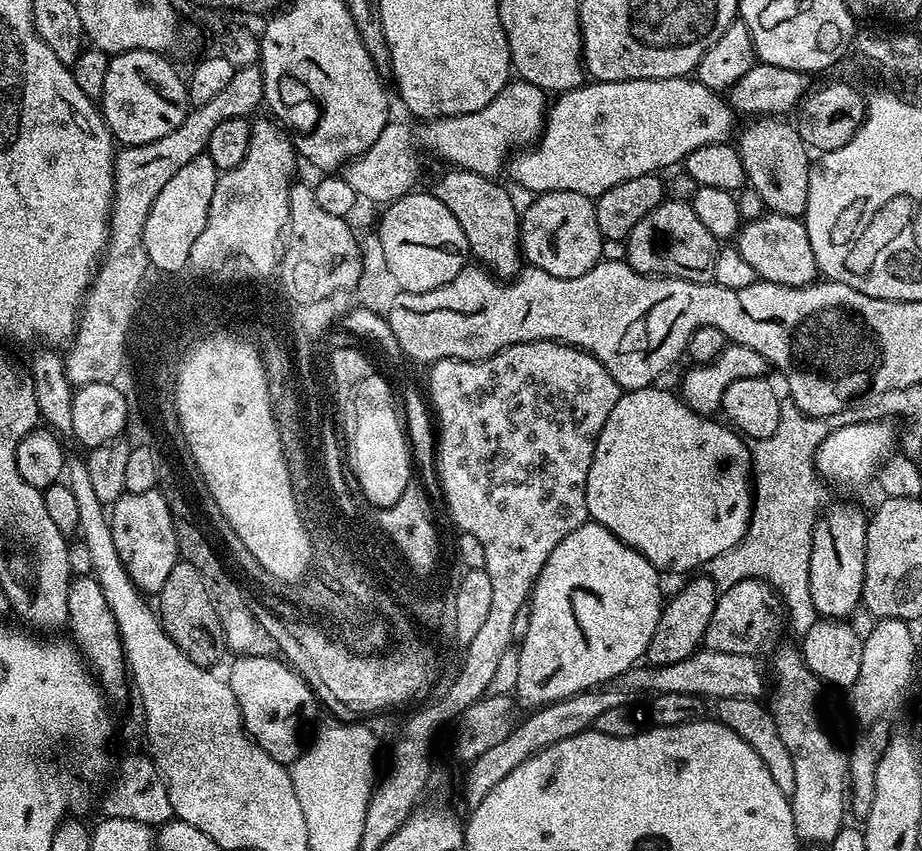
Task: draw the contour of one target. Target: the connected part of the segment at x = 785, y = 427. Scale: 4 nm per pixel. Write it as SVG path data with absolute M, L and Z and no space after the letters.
M788 402L780 408L778 428L774 430L774 434L763 439L753 438L747 441L754 477L752 517L748 520L748 529L744 537L730 550L718 554L718 558L714 558L706 566L708 579L714 581L720 590L738 586L738 582L743 580L757 578L771 584L782 597L782 604L792 611L792 628L800 638L805 636L818 619L814 602L810 598L810 550L818 519L816 507L820 504L820 492L816 489L816 480L818 481L816 452L829 431L830 424L827 419L808 416L796 404Z

